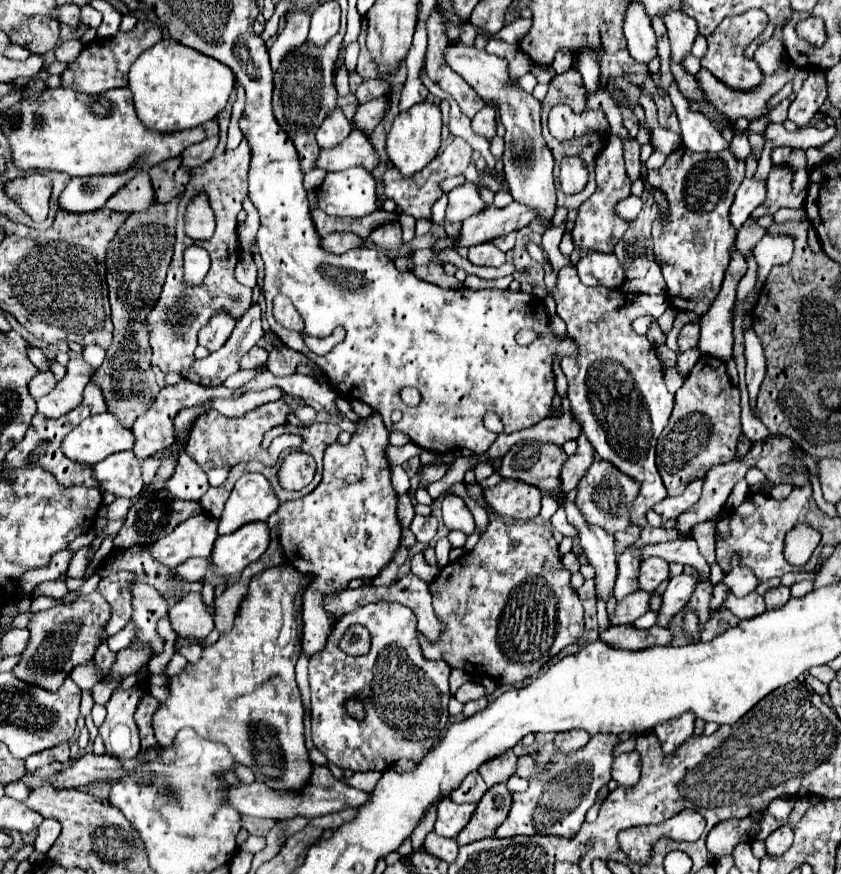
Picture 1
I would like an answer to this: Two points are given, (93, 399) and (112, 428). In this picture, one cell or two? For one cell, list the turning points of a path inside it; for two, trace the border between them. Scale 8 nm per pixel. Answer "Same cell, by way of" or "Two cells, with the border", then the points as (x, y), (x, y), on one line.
Two cells, with the border (93, 464), (83, 464), (64, 455), (62, 443), (65, 436), (70, 431), (73, 431), (84, 419), (92, 418), (94, 415), (105, 413), (108, 410)

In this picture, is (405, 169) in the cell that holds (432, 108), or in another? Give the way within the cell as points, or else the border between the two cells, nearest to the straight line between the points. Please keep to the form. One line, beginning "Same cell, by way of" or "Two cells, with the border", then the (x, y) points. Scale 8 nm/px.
Same cell, by way of (419, 115), (414, 141), (408, 166)

